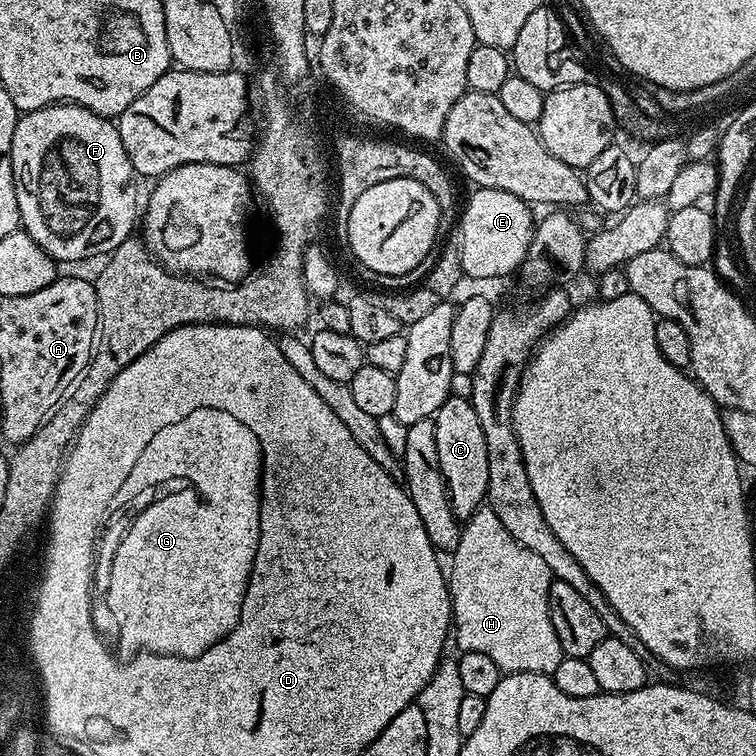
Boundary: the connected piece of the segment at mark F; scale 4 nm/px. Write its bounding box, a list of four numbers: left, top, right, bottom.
[12,104,138,262]

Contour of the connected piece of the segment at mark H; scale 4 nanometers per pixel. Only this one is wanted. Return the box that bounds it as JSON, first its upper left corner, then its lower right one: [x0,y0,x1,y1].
[448,506,565,676]

